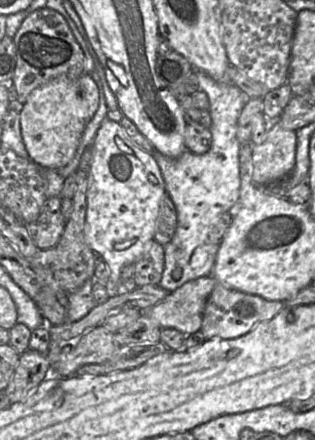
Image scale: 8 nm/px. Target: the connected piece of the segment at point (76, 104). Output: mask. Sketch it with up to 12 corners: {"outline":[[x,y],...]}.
{"outline":[[78,79],[31,92],[20,111],[42,169],[74,157],[91,119]]}

